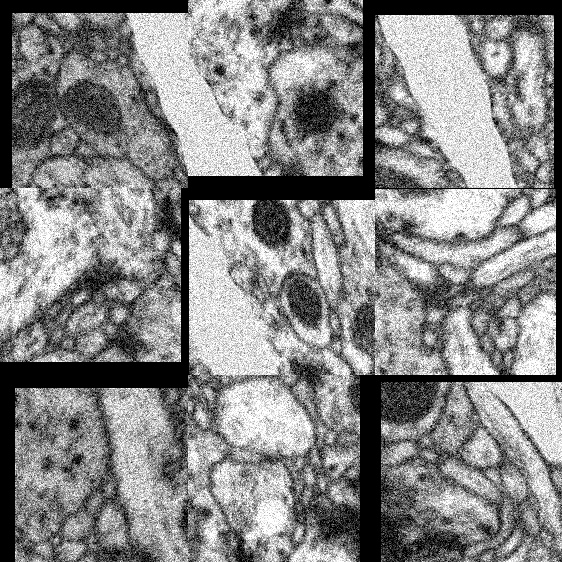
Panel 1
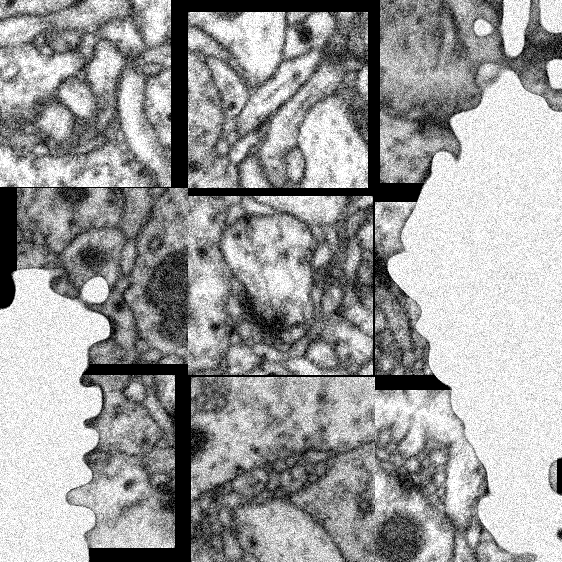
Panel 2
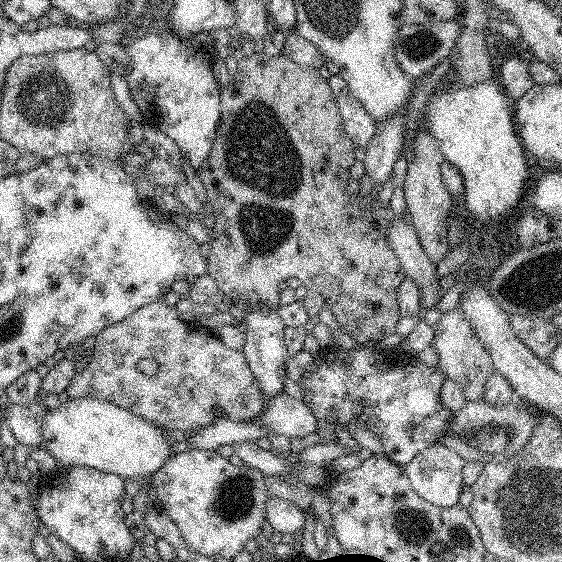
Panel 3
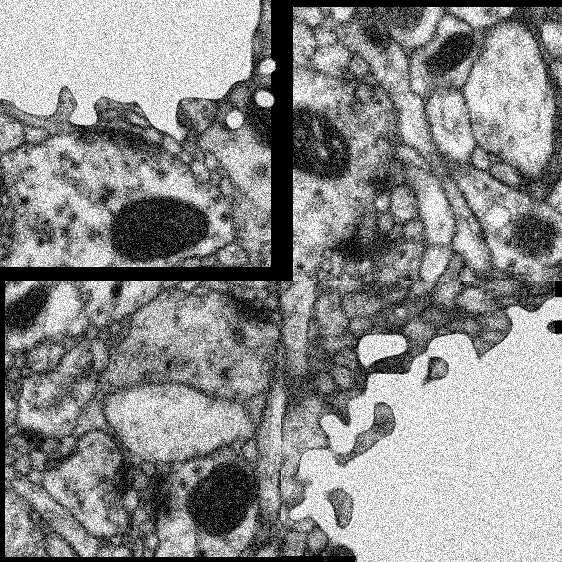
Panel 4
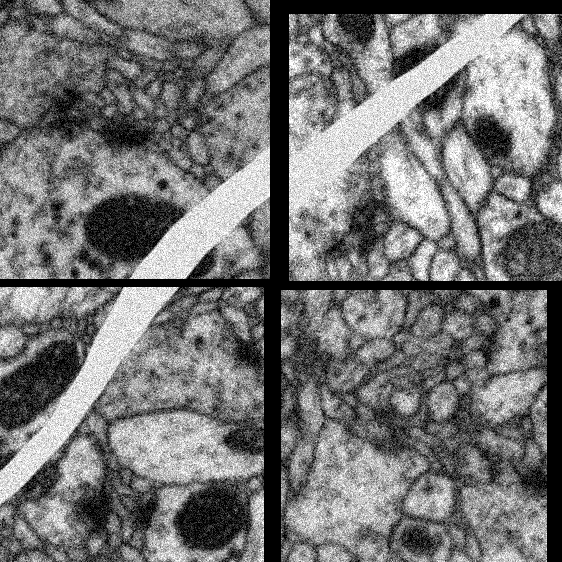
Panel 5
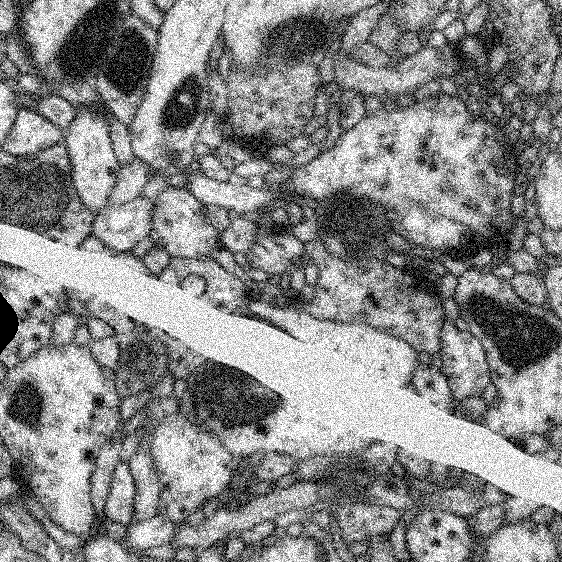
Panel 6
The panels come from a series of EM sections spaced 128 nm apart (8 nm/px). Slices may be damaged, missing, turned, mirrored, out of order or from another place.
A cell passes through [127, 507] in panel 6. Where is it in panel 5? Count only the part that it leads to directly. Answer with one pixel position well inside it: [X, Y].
[431, 496]

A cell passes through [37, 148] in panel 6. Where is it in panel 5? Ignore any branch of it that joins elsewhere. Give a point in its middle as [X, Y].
[555, 201]

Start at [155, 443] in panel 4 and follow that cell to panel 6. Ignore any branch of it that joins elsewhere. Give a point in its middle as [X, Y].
[262, 403]

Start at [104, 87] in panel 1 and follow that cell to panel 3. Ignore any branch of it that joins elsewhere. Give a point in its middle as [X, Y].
[58, 102]

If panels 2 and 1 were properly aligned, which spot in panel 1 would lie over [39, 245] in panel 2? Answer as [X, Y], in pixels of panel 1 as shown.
[257, 274]

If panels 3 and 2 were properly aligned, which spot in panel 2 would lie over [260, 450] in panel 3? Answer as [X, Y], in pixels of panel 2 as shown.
[73, 42]

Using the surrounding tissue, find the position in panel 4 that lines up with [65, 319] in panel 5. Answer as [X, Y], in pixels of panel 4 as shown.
[97, 323]

